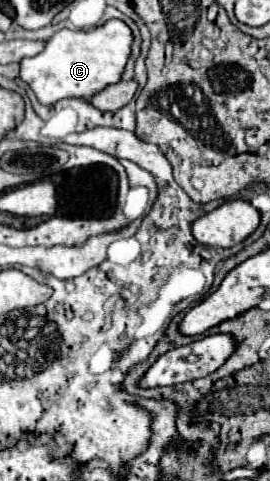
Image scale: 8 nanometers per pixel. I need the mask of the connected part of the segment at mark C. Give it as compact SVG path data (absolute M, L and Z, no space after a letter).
M108 20L104 26L82 32L82 30L60 30L58 34L54 34L48 42L46 48L32 58L22 58L20 62L20 78L34 90L36 98L40 104L56 104L58 100L64 98L82 98L82 100L92 100L98 92L102 92L106 86L116 84L122 78L122 72L128 64L130 58L130 50L132 50L132 42L134 42L134 34L128 28L128 24L124 24L122 20Z

